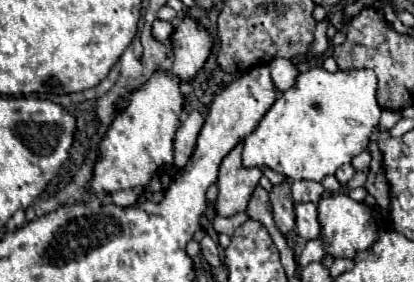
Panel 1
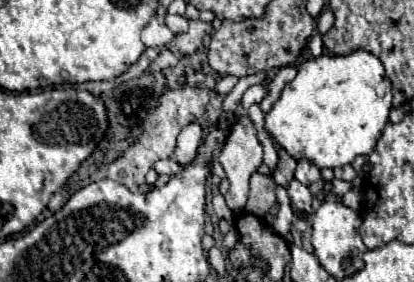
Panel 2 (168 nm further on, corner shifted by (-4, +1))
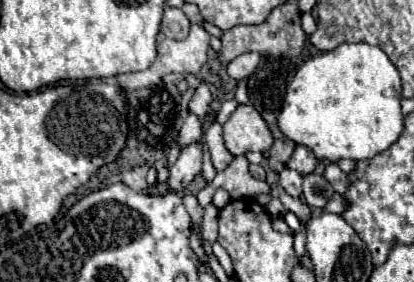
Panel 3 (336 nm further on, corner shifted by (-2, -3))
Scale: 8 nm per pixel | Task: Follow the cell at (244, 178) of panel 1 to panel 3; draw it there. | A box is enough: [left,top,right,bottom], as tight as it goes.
[224,105,272,155]

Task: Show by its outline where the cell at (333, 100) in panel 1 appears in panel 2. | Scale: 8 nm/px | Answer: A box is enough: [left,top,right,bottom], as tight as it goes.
[264,51,392,169]

